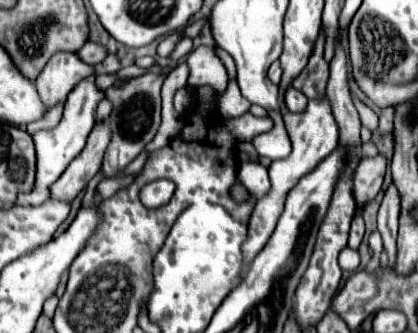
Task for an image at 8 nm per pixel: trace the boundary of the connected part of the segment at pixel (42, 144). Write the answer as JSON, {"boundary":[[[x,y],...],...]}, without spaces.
{"boundary":[[[97,75],[85,77],[67,97],[67,105],[63,111],[63,119],[53,129],[43,129],[33,133],[35,149],[37,149],[37,181],[35,189],[27,195],[21,195],[17,199],[17,205],[41,205],[49,197],[49,187],[61,177],[61,173],[67,169],[67,165],[73,161],[73,157],[85,147],[87,135],[91,133],[95,125],[95,109],[105,99],[105,93],[97,87]]]}

